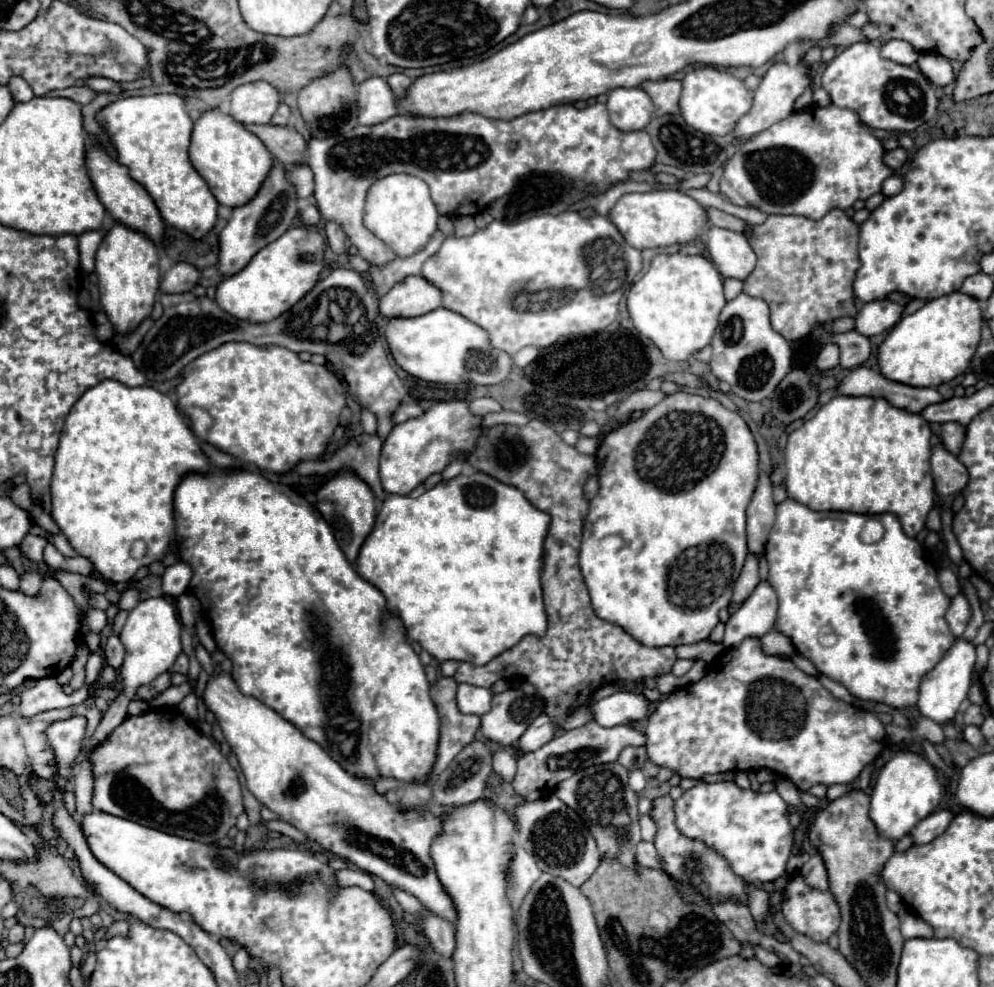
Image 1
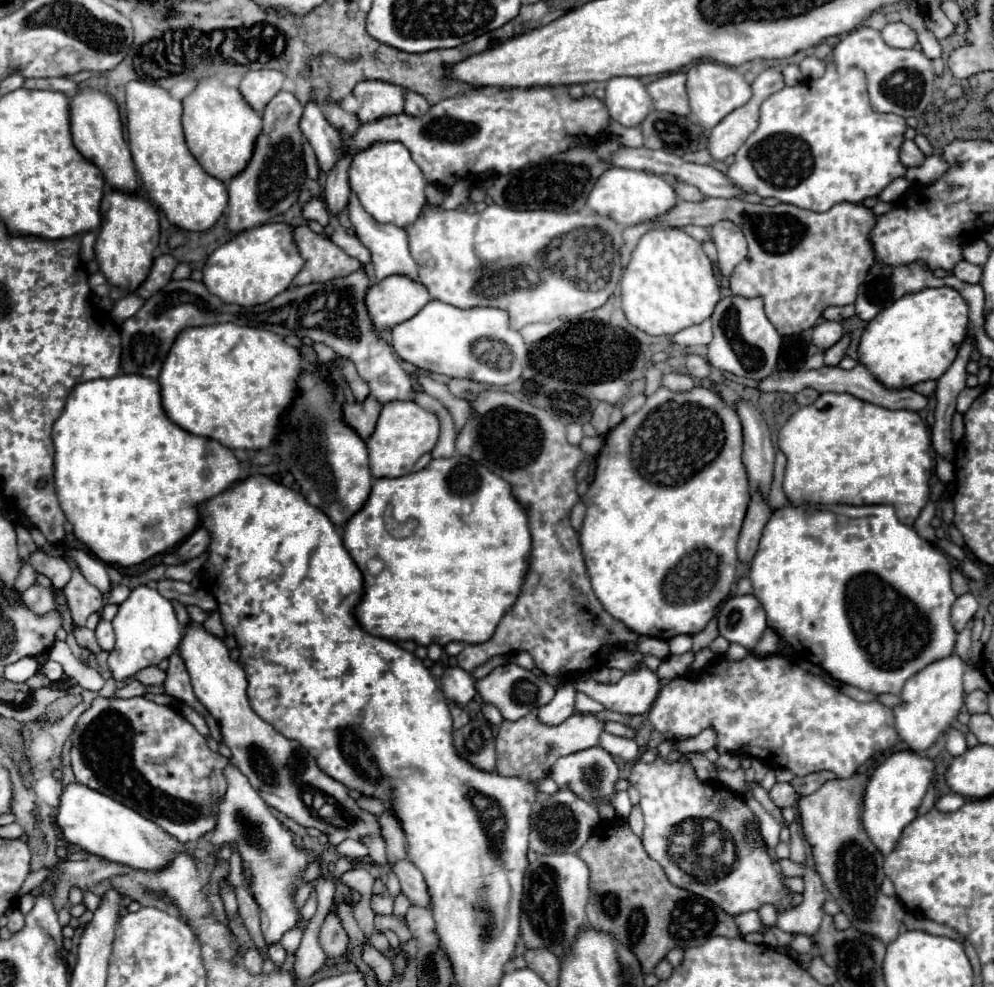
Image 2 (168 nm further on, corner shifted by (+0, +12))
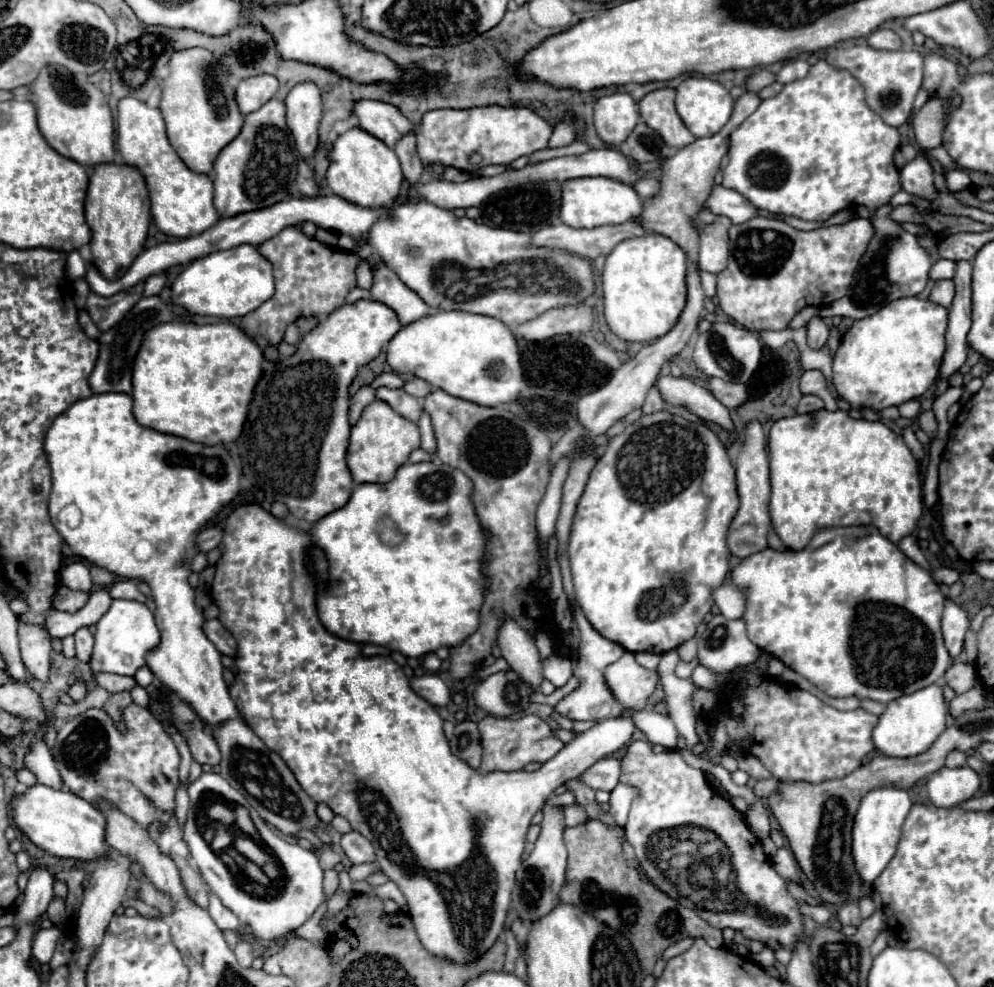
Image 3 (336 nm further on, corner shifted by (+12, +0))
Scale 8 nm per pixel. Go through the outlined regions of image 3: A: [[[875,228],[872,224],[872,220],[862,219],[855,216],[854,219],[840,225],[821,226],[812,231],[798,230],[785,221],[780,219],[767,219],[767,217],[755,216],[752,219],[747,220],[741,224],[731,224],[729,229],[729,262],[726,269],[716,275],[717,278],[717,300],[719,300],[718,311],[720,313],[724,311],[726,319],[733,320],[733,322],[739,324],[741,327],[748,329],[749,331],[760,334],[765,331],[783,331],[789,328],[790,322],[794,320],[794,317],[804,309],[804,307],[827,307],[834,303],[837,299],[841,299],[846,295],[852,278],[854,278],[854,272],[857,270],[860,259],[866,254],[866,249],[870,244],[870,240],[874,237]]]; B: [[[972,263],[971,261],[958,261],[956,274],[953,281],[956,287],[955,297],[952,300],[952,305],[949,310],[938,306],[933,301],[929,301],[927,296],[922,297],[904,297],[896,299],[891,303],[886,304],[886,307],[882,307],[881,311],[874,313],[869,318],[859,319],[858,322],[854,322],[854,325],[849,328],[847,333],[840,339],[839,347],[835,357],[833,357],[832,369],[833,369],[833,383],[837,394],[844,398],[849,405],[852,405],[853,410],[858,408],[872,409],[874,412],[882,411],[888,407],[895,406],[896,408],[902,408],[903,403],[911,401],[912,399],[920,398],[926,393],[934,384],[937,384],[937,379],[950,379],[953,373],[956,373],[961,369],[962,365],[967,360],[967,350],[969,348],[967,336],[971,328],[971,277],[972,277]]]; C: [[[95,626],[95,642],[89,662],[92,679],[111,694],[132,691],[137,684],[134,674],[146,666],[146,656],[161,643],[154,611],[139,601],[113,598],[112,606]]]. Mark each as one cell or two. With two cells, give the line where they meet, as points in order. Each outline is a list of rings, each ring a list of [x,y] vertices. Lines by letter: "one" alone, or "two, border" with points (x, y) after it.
A: one
B: two, border (949, 310), (947, 328), (944, 335), (944, 352), (938, 370), (939, 377)
C: two, border (93, 675), (98, 672), (112, 672), (133, 676)

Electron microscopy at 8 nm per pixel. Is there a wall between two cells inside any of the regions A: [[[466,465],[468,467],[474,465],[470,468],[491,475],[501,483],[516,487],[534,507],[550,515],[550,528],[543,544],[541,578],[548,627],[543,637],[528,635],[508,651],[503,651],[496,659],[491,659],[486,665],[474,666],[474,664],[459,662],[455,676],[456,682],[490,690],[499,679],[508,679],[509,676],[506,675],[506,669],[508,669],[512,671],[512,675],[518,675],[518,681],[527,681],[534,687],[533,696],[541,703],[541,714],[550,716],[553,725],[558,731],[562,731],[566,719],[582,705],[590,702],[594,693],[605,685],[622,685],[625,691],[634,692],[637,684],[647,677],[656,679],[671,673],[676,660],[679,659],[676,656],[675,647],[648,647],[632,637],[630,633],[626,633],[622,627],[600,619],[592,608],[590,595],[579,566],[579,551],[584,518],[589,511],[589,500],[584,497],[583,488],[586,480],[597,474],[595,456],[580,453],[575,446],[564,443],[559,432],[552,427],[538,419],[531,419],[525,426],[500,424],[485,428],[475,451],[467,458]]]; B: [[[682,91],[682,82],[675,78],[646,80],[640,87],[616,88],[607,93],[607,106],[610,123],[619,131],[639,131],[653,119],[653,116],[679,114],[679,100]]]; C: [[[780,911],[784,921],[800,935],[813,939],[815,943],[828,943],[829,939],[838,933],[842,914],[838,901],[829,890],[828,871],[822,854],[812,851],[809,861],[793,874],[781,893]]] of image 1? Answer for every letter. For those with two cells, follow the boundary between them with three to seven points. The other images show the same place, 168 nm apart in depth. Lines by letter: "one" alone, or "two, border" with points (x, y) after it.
A: one
B: two, border (640, 86), (653, 102), (654, 114)
C: two, border (799, 871), (801, 876), (812, 886), (821, 890), (828, 890)

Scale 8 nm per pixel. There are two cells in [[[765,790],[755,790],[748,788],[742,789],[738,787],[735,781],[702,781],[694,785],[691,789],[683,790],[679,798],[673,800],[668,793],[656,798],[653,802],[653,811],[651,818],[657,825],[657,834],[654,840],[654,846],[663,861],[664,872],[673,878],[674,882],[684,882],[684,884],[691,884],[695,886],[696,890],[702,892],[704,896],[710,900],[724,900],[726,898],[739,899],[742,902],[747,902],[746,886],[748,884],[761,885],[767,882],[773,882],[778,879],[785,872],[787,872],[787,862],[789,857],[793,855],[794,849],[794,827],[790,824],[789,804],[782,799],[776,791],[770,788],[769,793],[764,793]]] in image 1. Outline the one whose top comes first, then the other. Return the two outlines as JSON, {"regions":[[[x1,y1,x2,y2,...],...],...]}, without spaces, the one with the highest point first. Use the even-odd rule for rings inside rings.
{"regions":[[[699,780,694,787,683,790,681,796,673,800,675,825,688,839,702,842,711,851,721,855,732,872,742,877,747,884,773,882,787,872,787,862,794,849,794,827,790,824,789,804,772,788,768,790,769,793,764,791,742,789,735,781]],[[664,793,663,796,654,800,651,818,657,825,657,834,653,844,656,847,659,858,663,861,664,872,671,876,674,882,691,884,695,886,696,890,699,890,704,896,713,901,735,898,742,902,747,902,747,881,734,874,728,862,721,855,711,851,702,842,688,839,677,829,673,799,668,793]]]}

